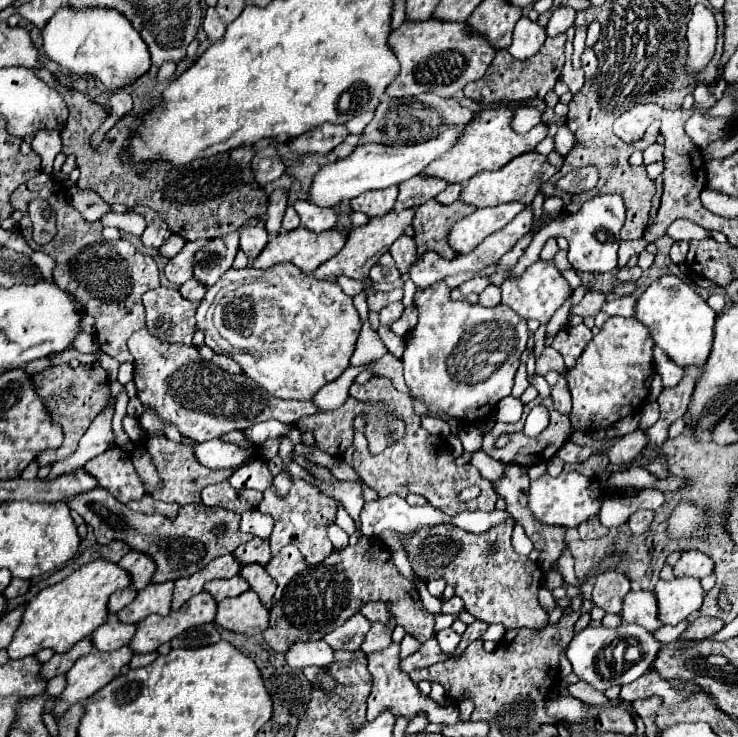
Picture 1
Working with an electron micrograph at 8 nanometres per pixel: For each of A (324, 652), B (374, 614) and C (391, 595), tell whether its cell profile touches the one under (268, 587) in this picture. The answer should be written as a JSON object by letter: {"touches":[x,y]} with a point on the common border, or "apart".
{"A":"apart","B":"apart","C":{"touches":[275,584]}}

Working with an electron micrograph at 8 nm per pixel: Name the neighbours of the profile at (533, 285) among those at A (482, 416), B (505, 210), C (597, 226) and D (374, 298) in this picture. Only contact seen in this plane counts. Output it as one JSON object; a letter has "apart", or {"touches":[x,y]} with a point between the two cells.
{"A":{"touches":[515,311]},"B":"apart","C":{"touches":[524,270]},"D":"apart"}

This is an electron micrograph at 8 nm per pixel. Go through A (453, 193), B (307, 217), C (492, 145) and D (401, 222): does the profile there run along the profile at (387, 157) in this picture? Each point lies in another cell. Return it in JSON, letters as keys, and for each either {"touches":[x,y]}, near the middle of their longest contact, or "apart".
{"A":"apart","B":{"touches":[316,203]},"C":{"touches":[445,151]},"D":"apart"}

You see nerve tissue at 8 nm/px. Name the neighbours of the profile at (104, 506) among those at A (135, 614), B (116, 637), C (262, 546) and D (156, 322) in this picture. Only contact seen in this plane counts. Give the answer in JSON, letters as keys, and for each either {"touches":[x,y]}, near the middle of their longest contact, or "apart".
{"A":{"touches":[164,581]},"B":"apart","C":{"touches":[243,543]},"D":"apart"}

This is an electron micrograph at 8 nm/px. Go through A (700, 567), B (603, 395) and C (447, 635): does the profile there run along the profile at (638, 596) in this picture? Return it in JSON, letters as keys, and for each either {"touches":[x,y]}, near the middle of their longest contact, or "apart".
{"A":"apart","B":"apart","C":"apart"}

